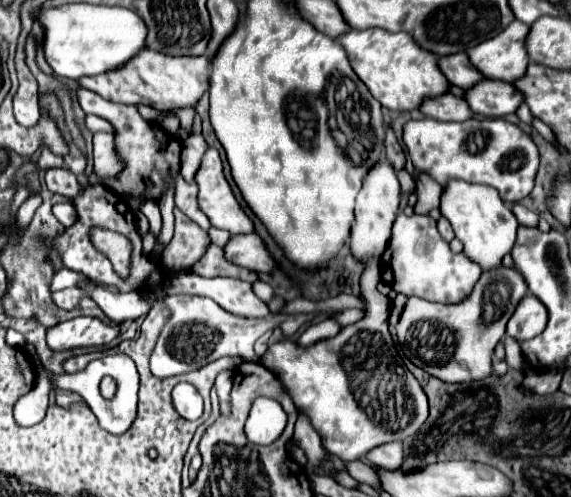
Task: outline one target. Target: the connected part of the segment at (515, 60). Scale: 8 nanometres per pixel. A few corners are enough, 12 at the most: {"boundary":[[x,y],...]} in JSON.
{"boundary":[[512,21],[474,49],[470,63],[488,79],[526,73],[528,25]]}

